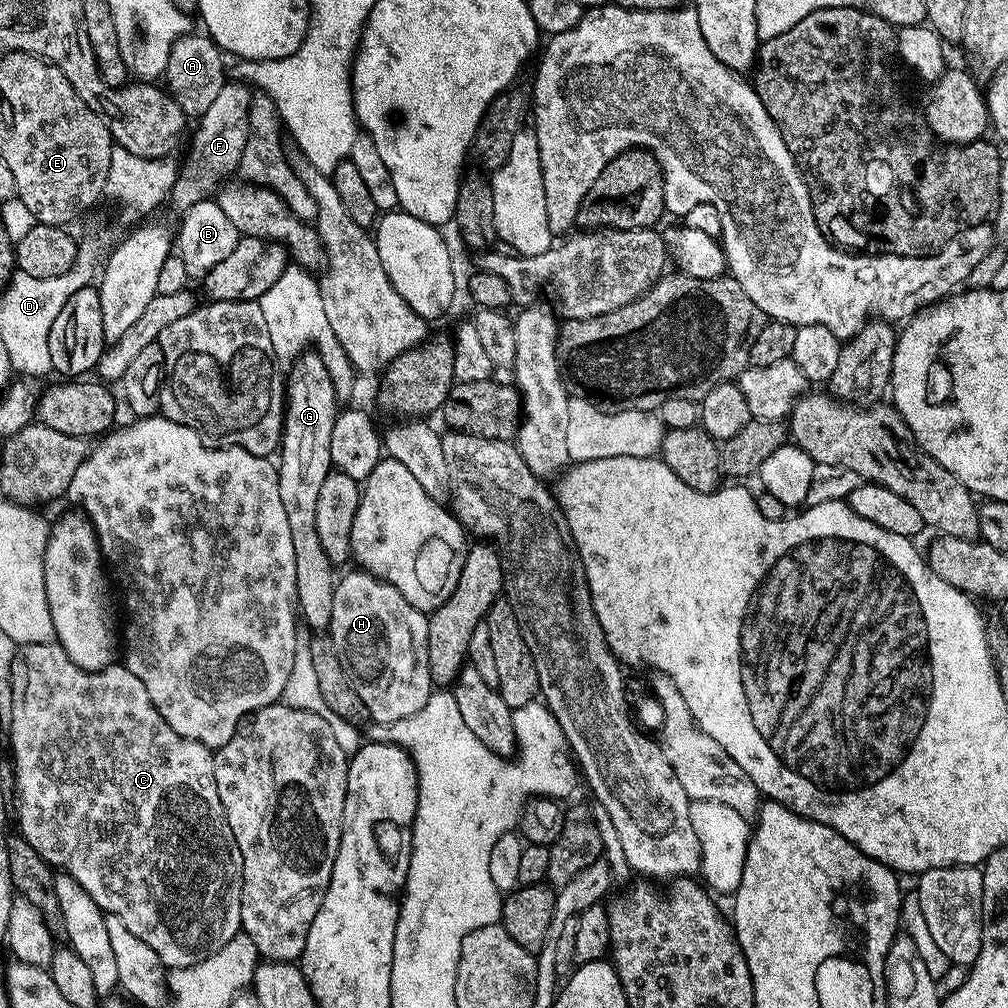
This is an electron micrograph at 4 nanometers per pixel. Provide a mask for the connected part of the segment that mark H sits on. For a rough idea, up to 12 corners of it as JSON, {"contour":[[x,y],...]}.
{"contour":[[363,570],[327,631],[365,713],[410,718],[434,691],[428,616]]}

